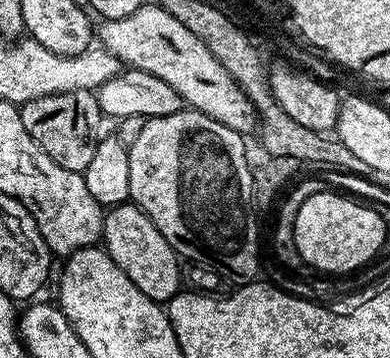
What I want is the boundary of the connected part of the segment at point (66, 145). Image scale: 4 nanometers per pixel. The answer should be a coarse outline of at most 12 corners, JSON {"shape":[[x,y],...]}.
{"shape":[[95,92],[21,104],[26,135],[71,173],[102,136]]}

